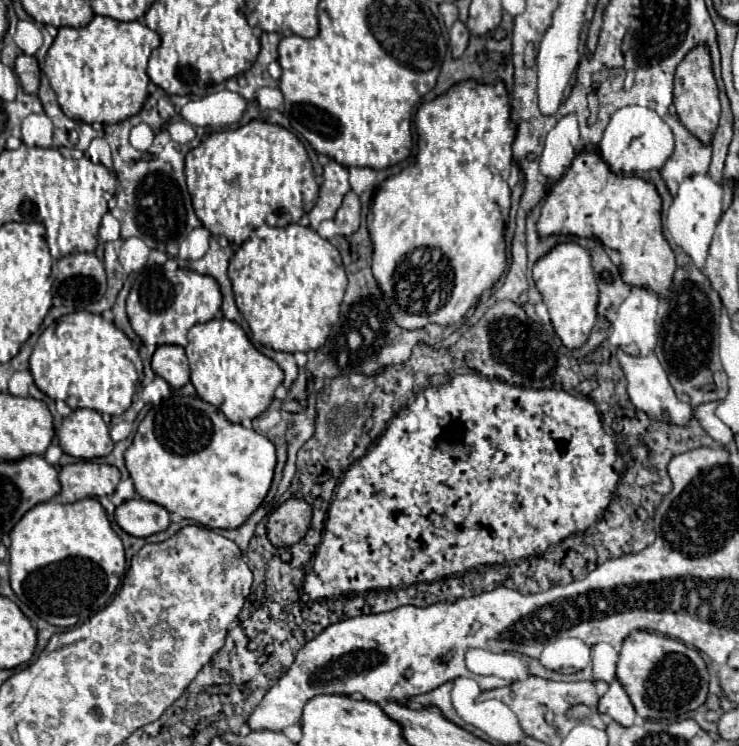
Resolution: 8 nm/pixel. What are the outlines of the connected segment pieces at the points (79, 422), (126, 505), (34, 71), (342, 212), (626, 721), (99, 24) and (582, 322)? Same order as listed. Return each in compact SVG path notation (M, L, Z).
M73 410L63 420L57 438L63 452L79 460L103 458L115 446L109 436L109 426L95 410Z
M133 498L129 502L123 502L115 510L115 522L127 534L137 538L147 538L151 534L163 532L171 524L169 512L163 506L147 502L143 498Z
M21 54L21 56L15 60L15 72L17 72L19 80L21 80L23 90L25 90L27 94L37 94L41 70L39 70L39 64L37 64L35 56Z
M349 192L343 200L343 206L335 214L335 224L339 224L341 236L351 236L359 230L359 216L361 216L361 202L355 192Z
M619 682L609 684L609 690L599 700L599 712L611 716L621 726L633 726L635 722L635 708Z
M95 16L83 28L59 28L45 56L43 72L67 118L85 124L117 124L139 114L147 100L147 60L159 44L159 34L141 22L117 22Z
M559 242L533 266L533 280L549 308L553 328L567 348L579 348L597 318L597 282L591 256L577 242Z

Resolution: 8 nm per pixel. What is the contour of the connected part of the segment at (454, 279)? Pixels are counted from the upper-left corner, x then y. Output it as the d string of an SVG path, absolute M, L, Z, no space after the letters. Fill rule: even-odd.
M463 80L457 82L455 86L451 86L445 94L437 96L431 102L421 104L421 108L417 110L415 116L415 126L417 126L417 162L411 162L401 174L387 178L371 204L371 212L373 216L369 216L367 226L369 226L369 234L373 240L373 276L377 278L379 286L383 288L383 292L389 294L389 312L395 318L395 322L401 328L407 330L415 330L415 328L423 328L427 326L427 322L431 324L439 324L439 326L449 326L455 324L477 300L483 292L491 290L493 284L501 278L501 274L507 268L507 254L505 254L505 240L503 240L503 232L505 232L505 222L509 216L509 208L511 208L511 188L507 184L509 180L509 170L511 170L511 162L513 162L513 142L515 142L515 122L511 120L511 104L509 104L509 92L505 88L503 82L495 82L495 84L479 84L477 80Z

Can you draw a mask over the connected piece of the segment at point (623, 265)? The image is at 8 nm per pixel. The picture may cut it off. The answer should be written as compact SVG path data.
M597 150L579 152L569 170L547 192L537 230L541 236L573 234L597 238L611 250L607 254L627 284L647 286L659 296L669 294L675 254L663 236L661 196L651 182L613 172Z

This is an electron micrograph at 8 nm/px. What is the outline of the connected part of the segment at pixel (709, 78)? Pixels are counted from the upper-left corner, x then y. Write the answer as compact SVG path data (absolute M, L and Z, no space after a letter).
M697 44L677 66L675 72L675 90L673 104L677 108L677 116L685 128L689 128L699 140L711 142L711 136L719 122L719 90L711 68L711 56L707 44Z

